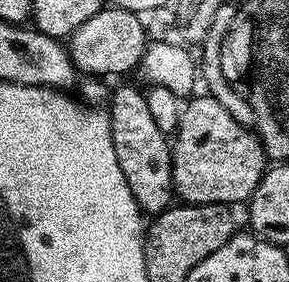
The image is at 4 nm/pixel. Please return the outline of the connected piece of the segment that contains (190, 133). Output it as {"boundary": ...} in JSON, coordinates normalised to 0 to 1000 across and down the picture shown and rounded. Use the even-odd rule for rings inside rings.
{"boundary":[[[668,340],[626,383],[623,429],[588,514],[606,695],[654,727],[803,734],[813,713],[855,716],[920,610],[913,511],[862,447],[862,461],[844,447],[834,418],[782,394],[754,351],[702,340]]]}

